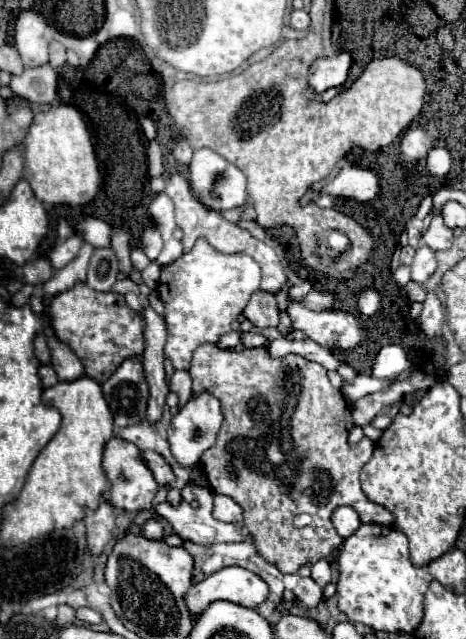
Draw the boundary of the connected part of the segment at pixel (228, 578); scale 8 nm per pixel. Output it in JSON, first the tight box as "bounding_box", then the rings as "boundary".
{"bounding_box":[185,567,269,623],"boundary":[[[225,567],[209,575],[201,583],[193,585],[185,595],[185,603],[195,623],[213,601],[223,599],[253,609],[261,605],[267,599],[267,595],[269,587],[261,577],[243,567]]]}

